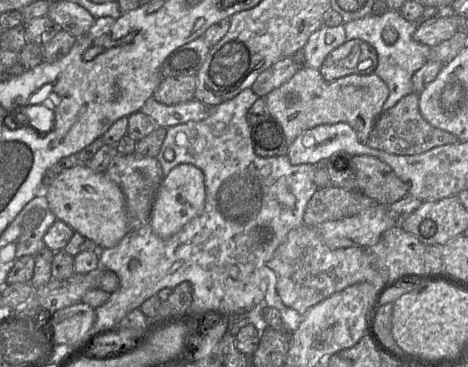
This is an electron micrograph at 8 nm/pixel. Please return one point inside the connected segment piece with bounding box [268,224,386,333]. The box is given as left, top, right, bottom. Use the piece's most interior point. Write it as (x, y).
(308, 271)

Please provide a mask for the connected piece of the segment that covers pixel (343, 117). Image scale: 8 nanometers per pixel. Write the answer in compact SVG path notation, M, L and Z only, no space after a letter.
M310 66L297 70L293 77L268 93L264 99L266 112L282 126L289 145L305 130L322 124L349 124L362 142L367 142L373 125L383 112L389 95L387 84L374 72L351 74L333 81L325 80L320 71Z

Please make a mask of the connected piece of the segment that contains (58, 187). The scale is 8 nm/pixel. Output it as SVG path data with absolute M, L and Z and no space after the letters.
M77 164L71 168L63 170L50 184L49 188L43 187L43 179L42 179L42 192L48 202L49 208L56 217L57 220L61 220L64 223L68 224L74 232L81 234L82 236L92 240L97 244L99 249L106 249L116 246L122 238L129 232L129 222L127 218L127 211L126 211L126 202L123 192L121 191L120 187L113 182L106 173L97 173L91 170L86 164Z

